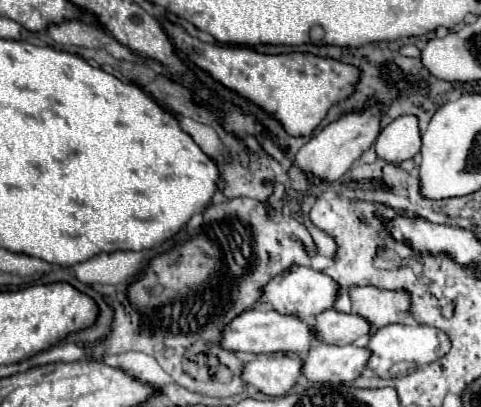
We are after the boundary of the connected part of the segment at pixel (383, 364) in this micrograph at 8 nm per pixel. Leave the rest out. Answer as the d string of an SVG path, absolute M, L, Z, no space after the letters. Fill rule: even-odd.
M389 324L379 328L371 336L367 346L371 350L371 358L367 366L381 378L399 378L413 372L419 366L425 366L441 358L445 352L449 352L449 344L449 338L437 328L423 324Z

